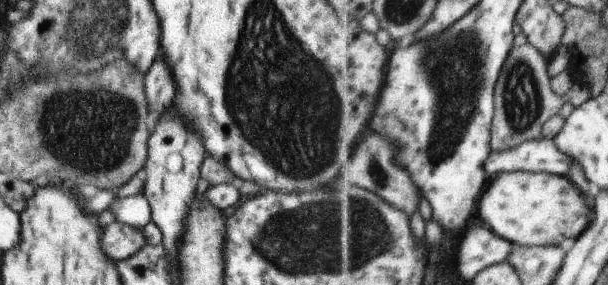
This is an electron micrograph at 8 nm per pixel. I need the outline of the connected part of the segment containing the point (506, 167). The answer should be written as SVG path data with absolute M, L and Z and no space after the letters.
M555 139L530 140L506 152L492 151L486 168L491 179L510 171L548 172L570 177L575 158L566 154Z

